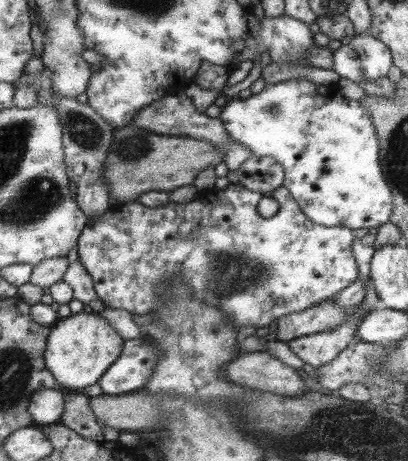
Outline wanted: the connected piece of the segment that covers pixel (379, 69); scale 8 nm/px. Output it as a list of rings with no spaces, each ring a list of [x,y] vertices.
[[[354,36],[353,40],[332,51],[333,71],[339,77],[359,83],[387,75],[392,58],[381,41],[369,36]]]

